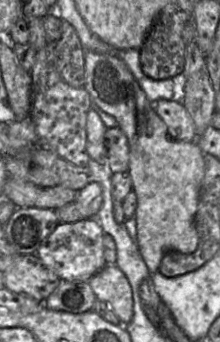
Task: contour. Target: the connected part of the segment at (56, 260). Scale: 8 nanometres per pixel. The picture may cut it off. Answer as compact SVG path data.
M96 218L59 223L36 251L41 262L61 280L89 281L107 263L103 249L104 231Z

